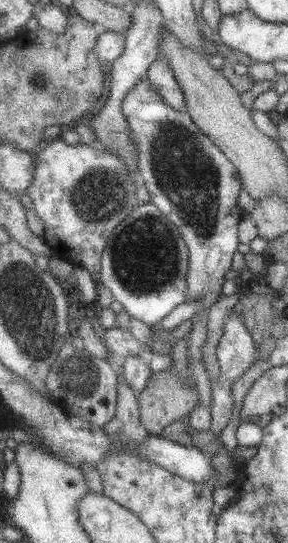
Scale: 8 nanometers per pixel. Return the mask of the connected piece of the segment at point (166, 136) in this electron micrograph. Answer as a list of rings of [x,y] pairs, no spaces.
[[[145,76],[129,92],[123,109],[139,145],[139,167],[153,194],[152,203],[180,226],[190,247],[188,300],[196,302],[206,292],[221,296],[223,276],[229,272],[237,252],[237,224],[243,216],[243,208],[237,202],[242,180],[238,168],[188,112],[176,110],[166,102],[165,96],[151,84],[150,76]]]

